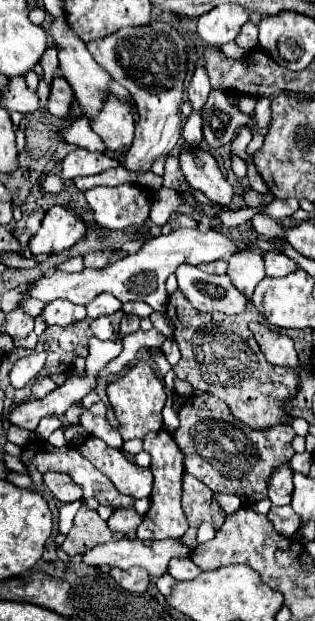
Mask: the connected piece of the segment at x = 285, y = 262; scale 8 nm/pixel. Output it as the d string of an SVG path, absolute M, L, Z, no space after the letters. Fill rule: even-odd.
M279 251L265 253L265 273L267 277L285 277L297 269L297 263L289 257L285 257Z

